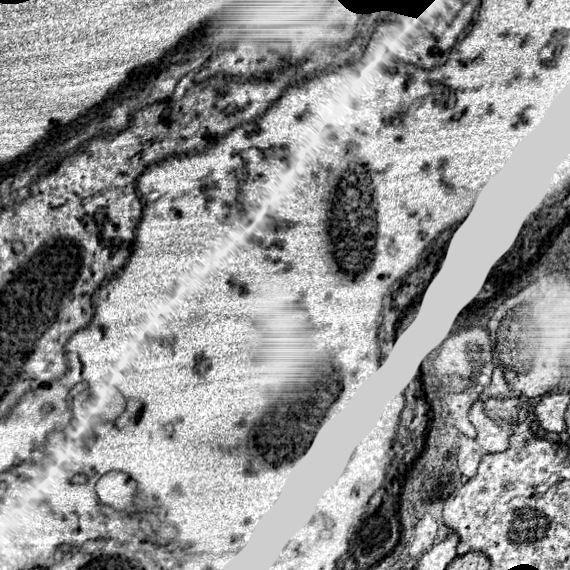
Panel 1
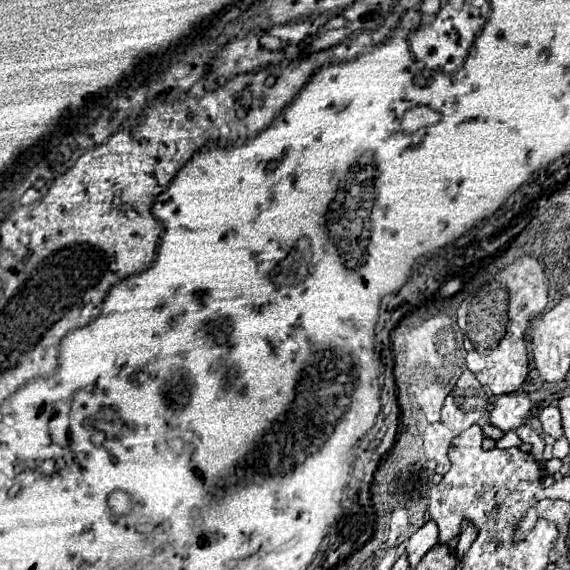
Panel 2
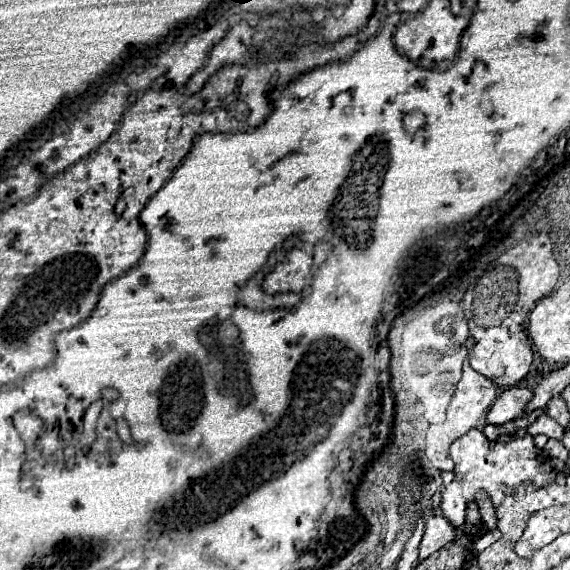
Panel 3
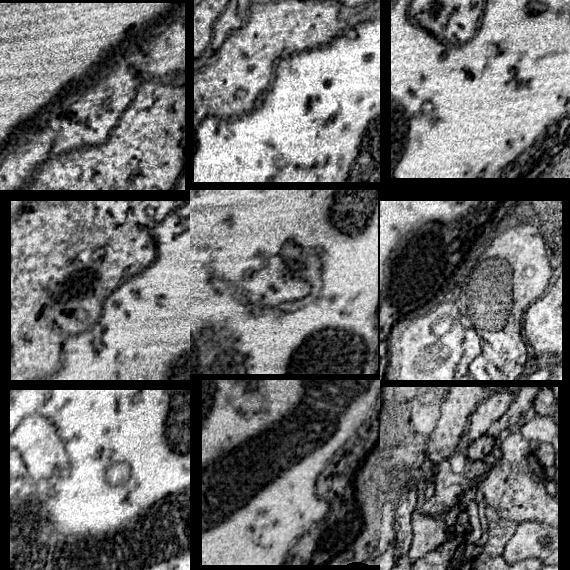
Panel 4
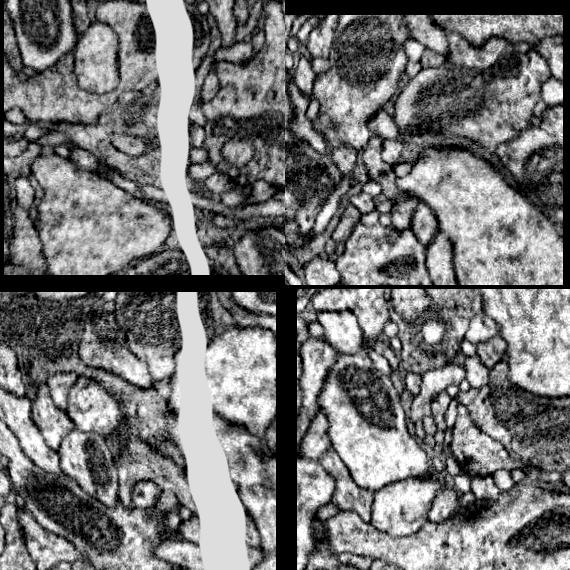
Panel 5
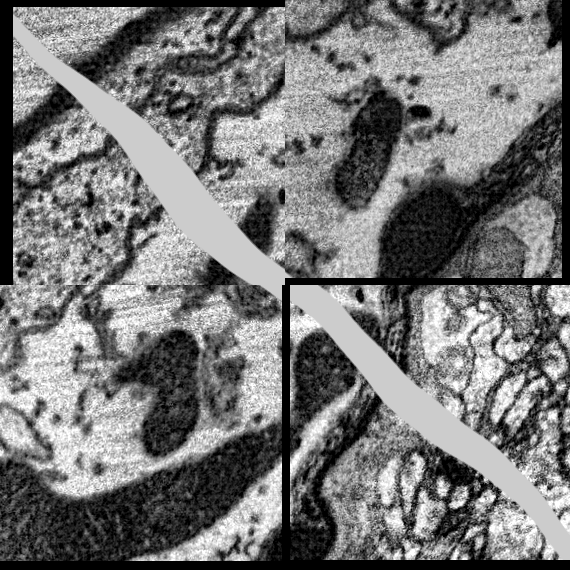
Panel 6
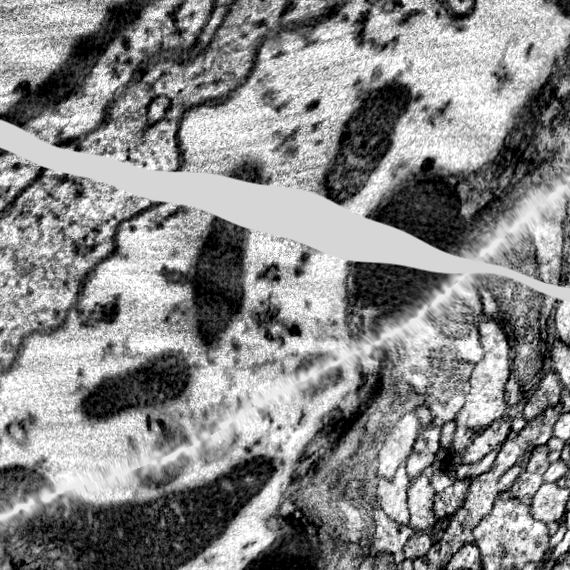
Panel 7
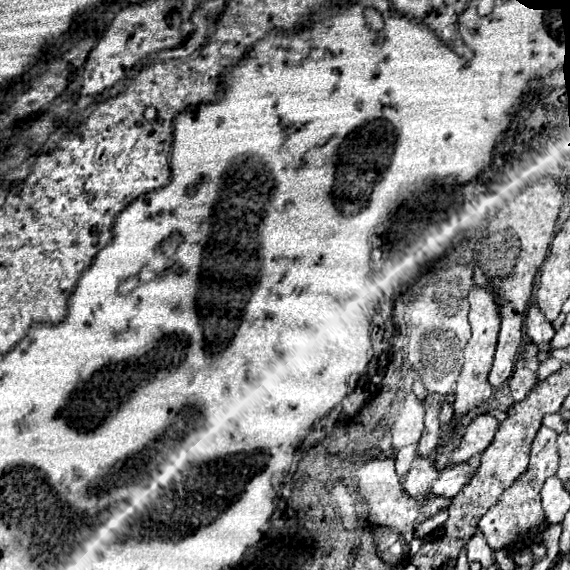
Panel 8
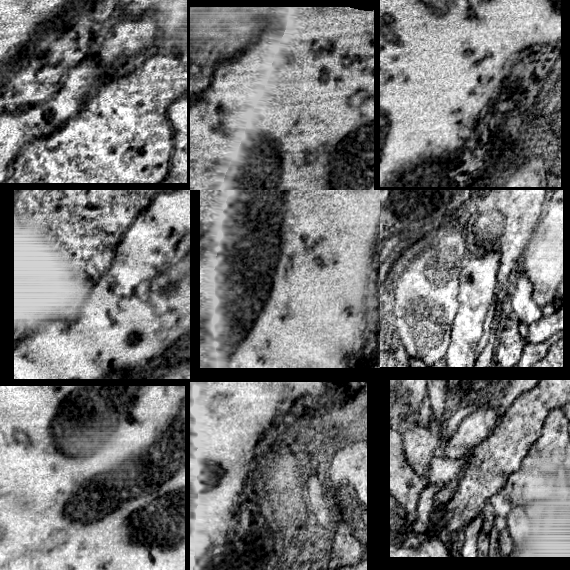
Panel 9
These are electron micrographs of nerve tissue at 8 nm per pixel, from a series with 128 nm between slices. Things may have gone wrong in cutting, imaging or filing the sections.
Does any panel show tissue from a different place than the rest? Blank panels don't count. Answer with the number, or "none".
5

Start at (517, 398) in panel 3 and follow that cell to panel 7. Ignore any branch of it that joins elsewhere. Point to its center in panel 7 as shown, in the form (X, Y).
(495, 436)

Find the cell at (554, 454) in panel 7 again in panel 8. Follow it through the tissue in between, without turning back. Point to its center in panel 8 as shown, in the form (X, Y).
(555, 422)

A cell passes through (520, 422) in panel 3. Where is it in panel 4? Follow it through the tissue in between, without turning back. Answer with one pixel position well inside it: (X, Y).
(481, 449)

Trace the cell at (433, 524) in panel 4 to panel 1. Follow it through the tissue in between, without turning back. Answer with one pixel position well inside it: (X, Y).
(434, 563)

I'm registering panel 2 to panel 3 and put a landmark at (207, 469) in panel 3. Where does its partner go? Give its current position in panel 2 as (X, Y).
(207, 471)

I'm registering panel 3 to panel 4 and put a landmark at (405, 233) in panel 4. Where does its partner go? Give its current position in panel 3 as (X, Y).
(414, 220)

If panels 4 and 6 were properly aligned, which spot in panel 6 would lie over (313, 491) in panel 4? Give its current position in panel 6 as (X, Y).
(299, 495)

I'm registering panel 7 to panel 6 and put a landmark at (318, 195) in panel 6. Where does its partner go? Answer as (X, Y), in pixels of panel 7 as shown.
(288, 246)

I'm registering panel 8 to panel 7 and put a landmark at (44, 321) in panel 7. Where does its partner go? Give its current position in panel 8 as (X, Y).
(46, 317)

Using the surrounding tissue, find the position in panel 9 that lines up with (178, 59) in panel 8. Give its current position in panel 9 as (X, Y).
(178, 55)

